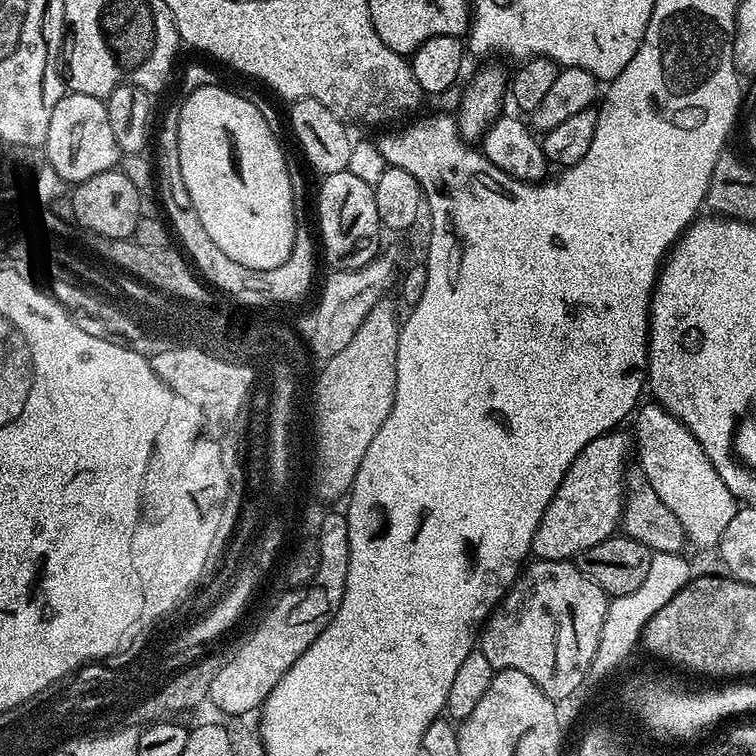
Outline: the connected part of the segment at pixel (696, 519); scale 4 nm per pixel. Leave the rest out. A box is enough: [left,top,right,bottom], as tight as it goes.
[634,402,740,547]

